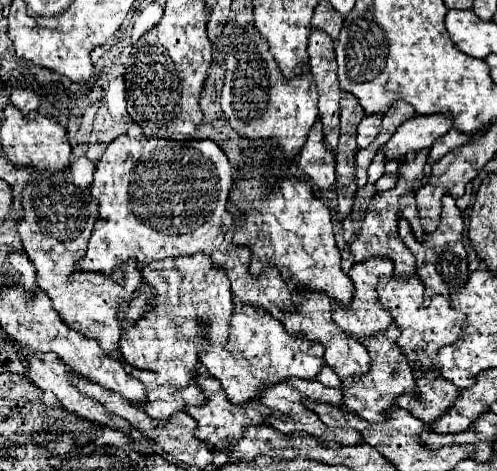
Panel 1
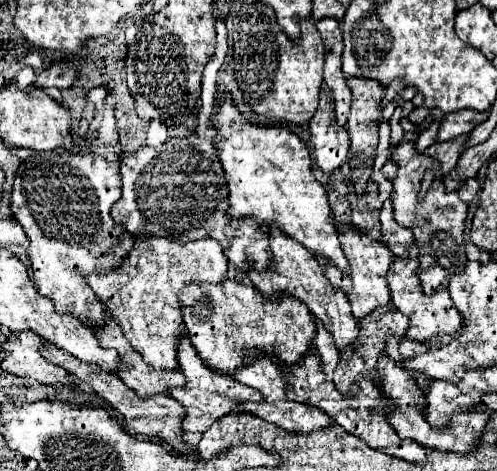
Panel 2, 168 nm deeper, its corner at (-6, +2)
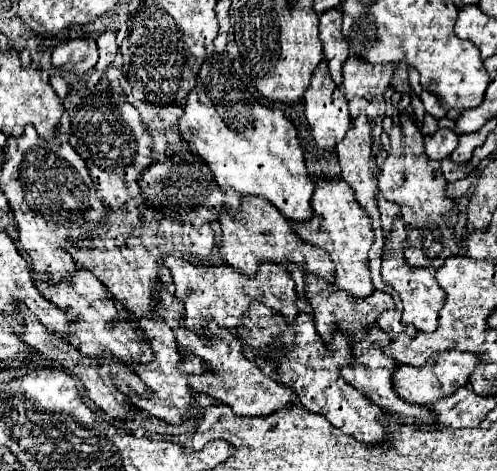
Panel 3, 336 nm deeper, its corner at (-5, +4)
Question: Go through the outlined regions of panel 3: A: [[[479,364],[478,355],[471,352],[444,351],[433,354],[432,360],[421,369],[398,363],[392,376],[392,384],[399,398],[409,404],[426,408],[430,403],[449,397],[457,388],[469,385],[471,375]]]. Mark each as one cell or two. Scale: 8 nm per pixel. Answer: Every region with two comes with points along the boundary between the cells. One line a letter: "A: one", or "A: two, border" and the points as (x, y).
A: one

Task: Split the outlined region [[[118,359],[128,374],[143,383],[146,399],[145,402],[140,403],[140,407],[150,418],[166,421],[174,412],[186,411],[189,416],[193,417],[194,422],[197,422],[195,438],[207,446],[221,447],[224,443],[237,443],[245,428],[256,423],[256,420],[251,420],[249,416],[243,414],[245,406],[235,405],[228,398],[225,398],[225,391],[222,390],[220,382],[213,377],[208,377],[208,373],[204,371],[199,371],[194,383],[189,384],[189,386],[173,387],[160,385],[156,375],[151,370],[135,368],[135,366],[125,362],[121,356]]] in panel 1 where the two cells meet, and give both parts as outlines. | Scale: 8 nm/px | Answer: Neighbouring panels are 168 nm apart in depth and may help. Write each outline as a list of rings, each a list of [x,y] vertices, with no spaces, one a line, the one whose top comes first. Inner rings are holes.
[[[121,356],[118,359],[128,374],[143,383],[146,399],[140,403],[140,407],[150,418],[166,421],[174,412],[185,411],[187,406],[205,404],[206,396],[195,383],[186,387],[160,385],[151,370],[135,368]]]
[[[199,371],[194,383],[206,396],[205,404],[185,408],[187,414],[193,417],[194,422],[197,422],[195,438],[210,447],[221,447],[224,443],[237,443],[245,428],[254,425],[256,420],[251,420],[249,416],[243,414],[243,410],[246,409],[245,406],[235,405],[228,398],[225,398],[225,391],[222,390],[220,382],[213,377],[208,377],[208,373]]]

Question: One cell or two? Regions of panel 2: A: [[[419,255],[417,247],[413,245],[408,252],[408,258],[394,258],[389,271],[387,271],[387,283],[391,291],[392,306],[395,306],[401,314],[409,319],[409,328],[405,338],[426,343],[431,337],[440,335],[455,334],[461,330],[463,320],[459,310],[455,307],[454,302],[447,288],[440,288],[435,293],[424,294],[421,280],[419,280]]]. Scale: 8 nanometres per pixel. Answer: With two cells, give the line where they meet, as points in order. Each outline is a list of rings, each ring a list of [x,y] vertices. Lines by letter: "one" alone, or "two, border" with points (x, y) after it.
A: one

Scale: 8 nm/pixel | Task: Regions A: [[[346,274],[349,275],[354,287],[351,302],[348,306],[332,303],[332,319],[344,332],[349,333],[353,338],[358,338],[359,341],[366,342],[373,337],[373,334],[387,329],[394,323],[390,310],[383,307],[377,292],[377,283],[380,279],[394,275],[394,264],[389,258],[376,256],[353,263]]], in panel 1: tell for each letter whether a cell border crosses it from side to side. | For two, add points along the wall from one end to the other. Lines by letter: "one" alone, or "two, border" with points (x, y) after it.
A: one

